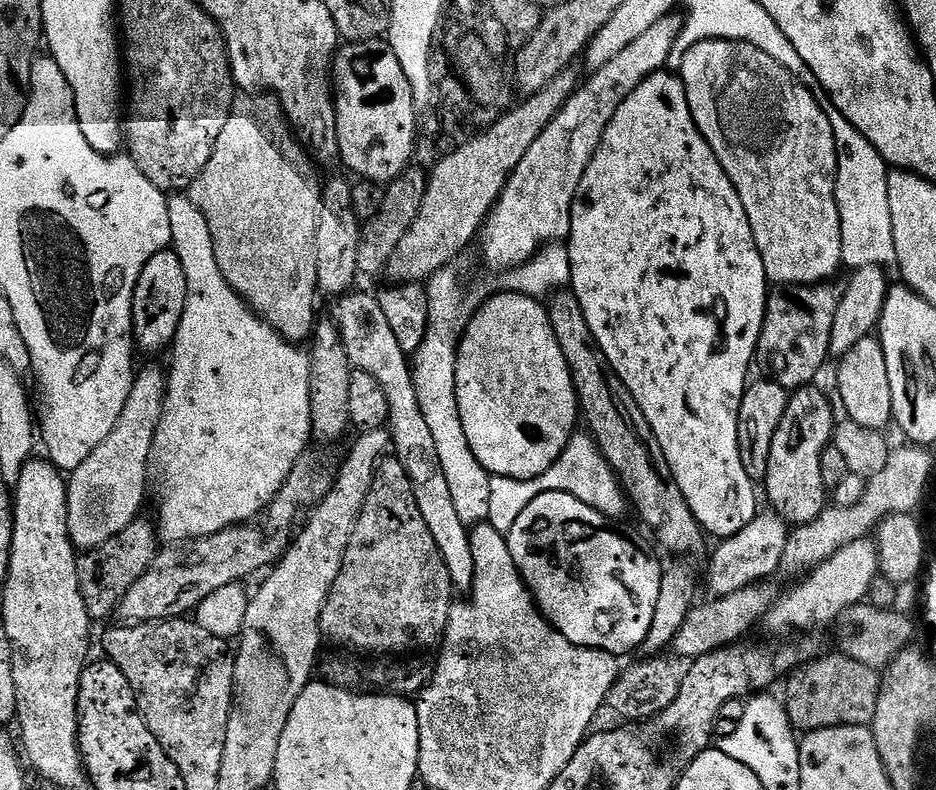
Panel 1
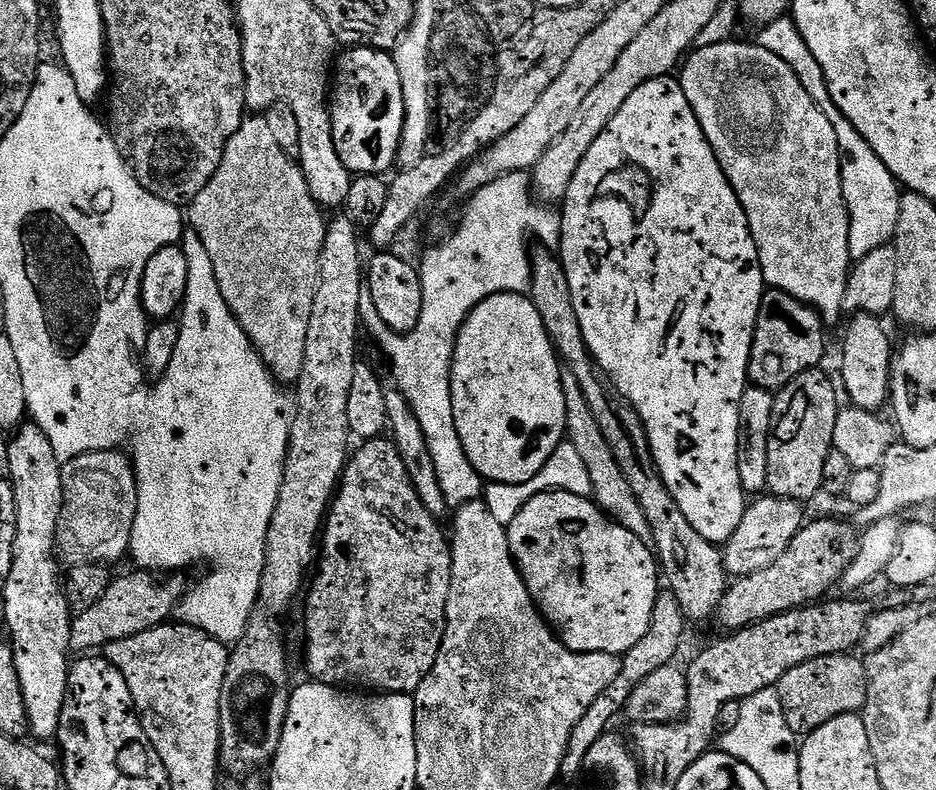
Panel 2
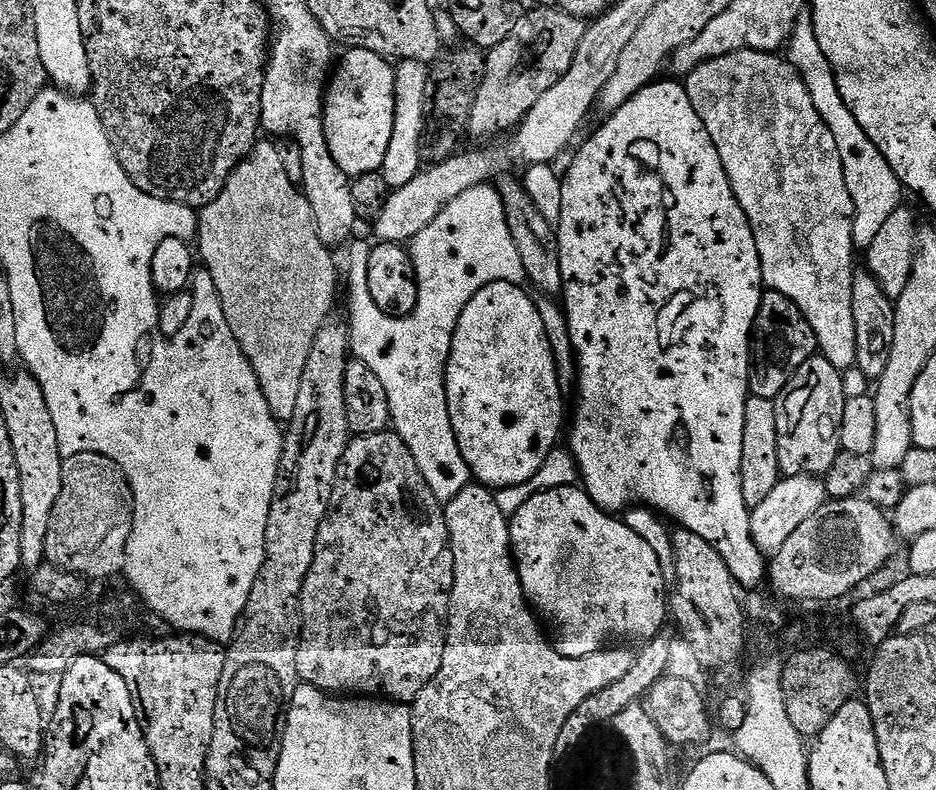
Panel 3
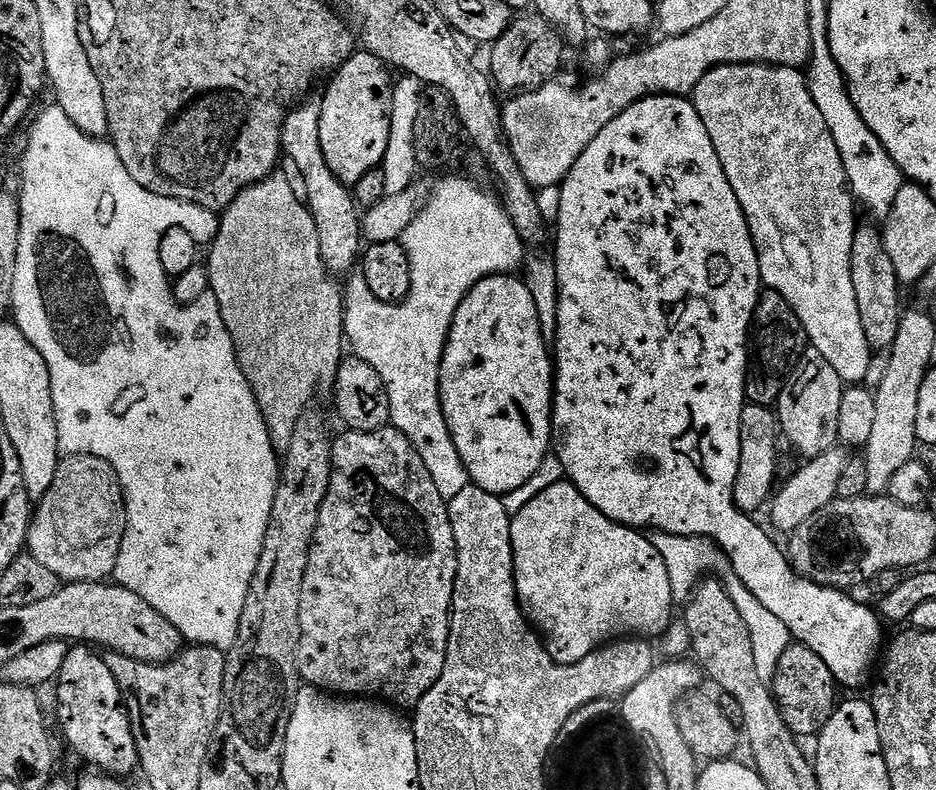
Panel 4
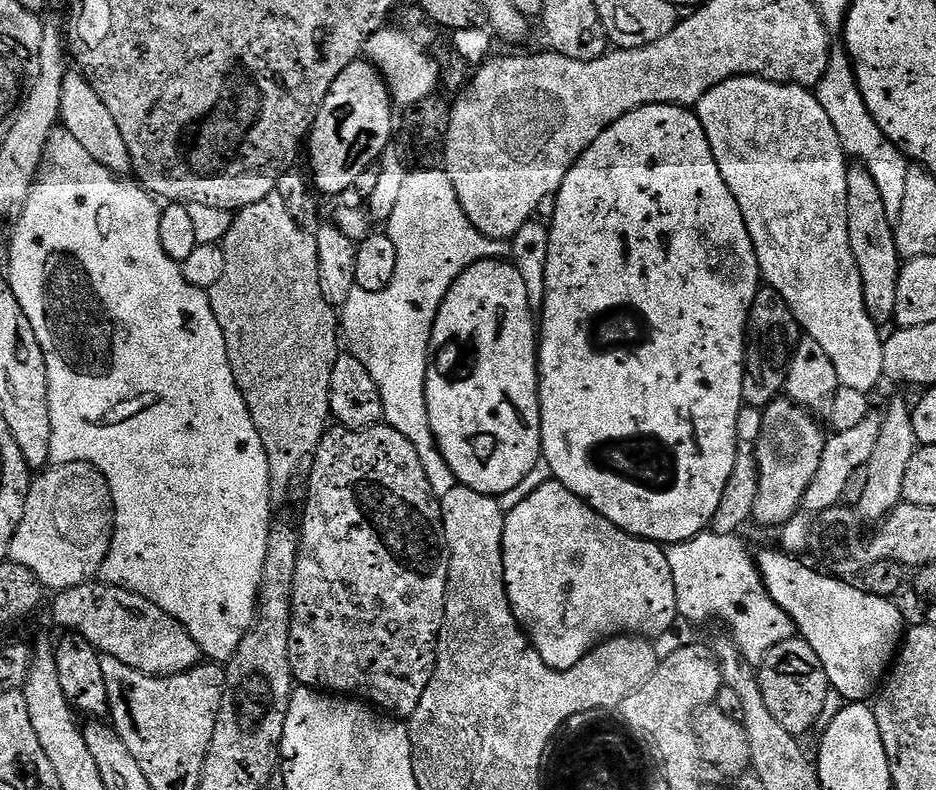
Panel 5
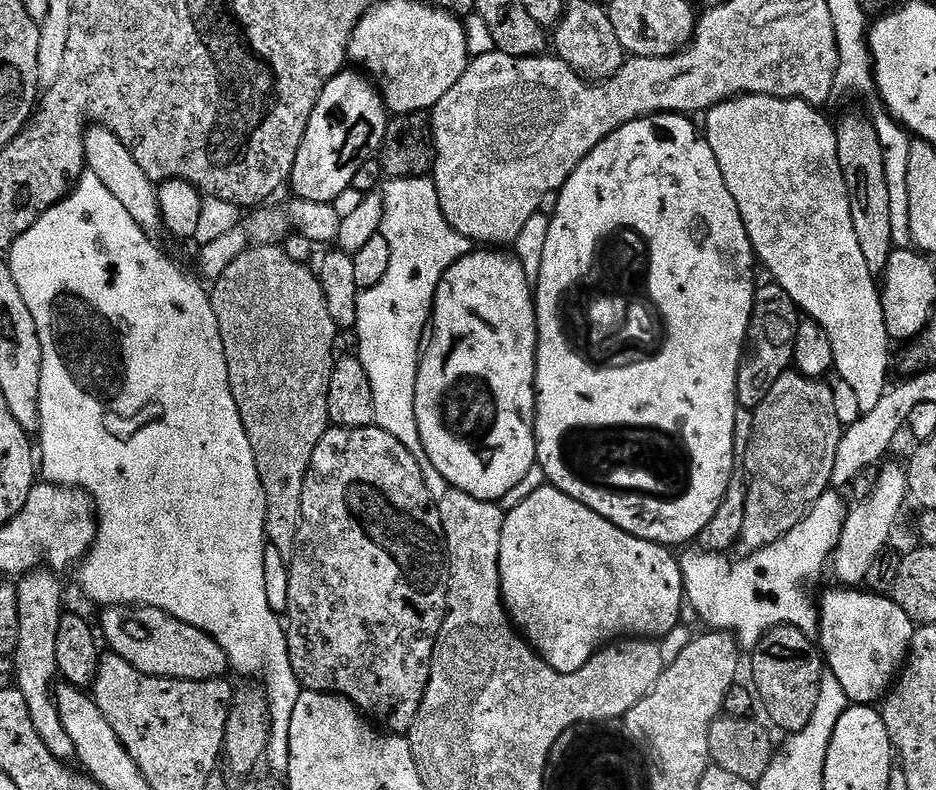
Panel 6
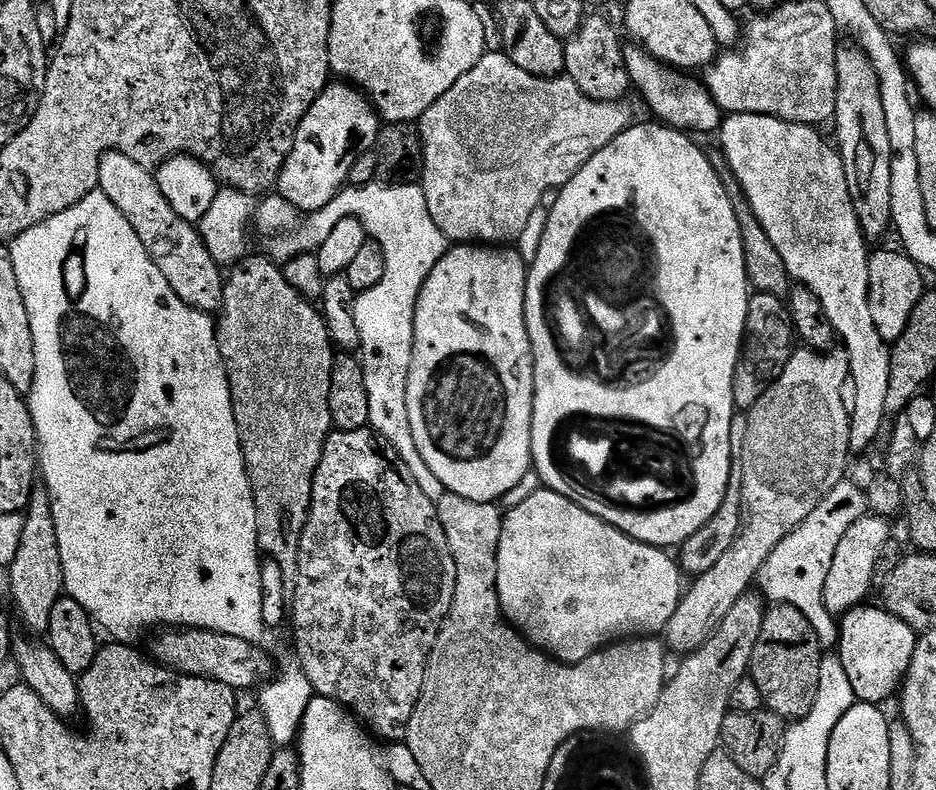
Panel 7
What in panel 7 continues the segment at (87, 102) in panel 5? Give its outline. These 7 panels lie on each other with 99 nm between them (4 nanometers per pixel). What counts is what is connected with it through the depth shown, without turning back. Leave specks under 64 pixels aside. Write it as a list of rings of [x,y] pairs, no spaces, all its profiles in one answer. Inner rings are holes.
[[[108,152],[100,163],[99,191],[104,192],[106,198],[122,210],[126,222],[134,226],[134,234],[142,238],[142,246],[146,246],[154,266],[162,270],[174,294],[199,312],[219,313],[224,301],[225,273],[210,254],[199,227],[174,214],[170,202],[166,202],[166,194],[158,190],[155,175],[149,169],[138,166],[134,158],[126,158],[126,154]]]

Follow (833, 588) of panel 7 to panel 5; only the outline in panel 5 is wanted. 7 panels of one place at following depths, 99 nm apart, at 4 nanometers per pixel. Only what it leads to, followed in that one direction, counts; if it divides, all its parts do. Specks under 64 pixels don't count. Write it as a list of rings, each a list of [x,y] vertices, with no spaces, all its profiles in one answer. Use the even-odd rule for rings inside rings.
[[[896,400],[888,408],[888,413],[883,413],[878,434],[878,446],[874,446],[874,454],[870,454],[868,463],[868,479],[866,490],[862,493],[862,502],[858,505],[858,512],[864,520],[879,522],[893,512],[902,503],[902,478],[906,478],[906,470],[910,467],[910,458],[914,458],[918,445],[912,414],[909,405]]]

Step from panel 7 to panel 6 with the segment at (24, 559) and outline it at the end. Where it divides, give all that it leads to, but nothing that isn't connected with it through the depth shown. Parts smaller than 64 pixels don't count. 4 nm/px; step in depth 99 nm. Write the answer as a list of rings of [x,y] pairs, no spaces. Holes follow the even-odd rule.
[[[52,570],[27,572],[19,577],[18,590],[18,646],[14,663],[16,678],[14,686],[26,698],[26,708],[30,710],[30,722],[46,748],[57,758],[68,762],[76,755],[74,741],[66,734],[62,718],[58,716],[54,685],[58,680],[58,622],[64,617],[64,584]]]

